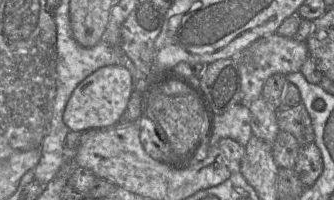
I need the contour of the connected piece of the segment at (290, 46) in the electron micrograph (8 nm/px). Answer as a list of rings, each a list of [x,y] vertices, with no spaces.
[[[274,33],[258,39],[237,56],[231,57],[236,59],[240,71],[242,103],[249,108],[251,102],[262,96],[264,83],[271,75],[287,75],[299,72],[308,56],[306,42],[298,41],[294,37],[283,37]]]

